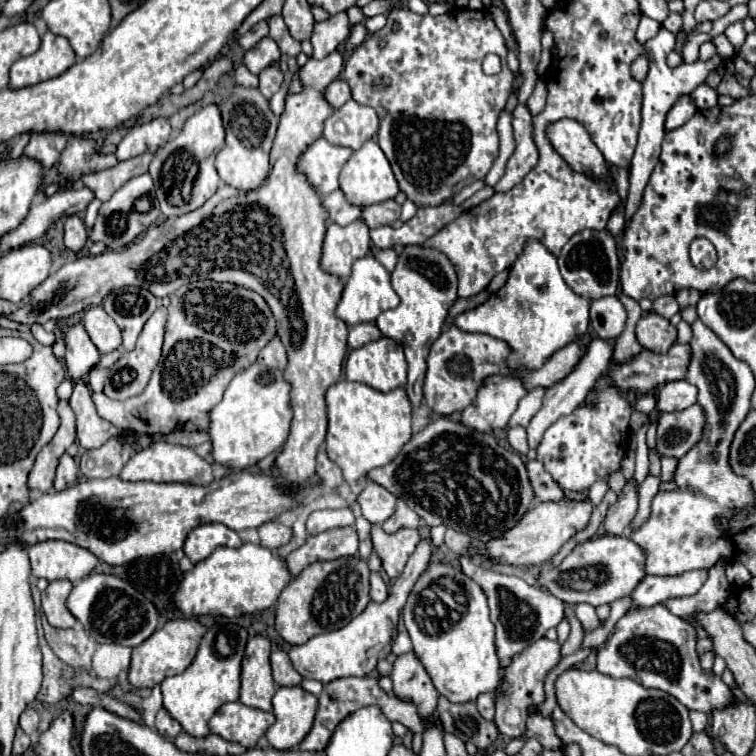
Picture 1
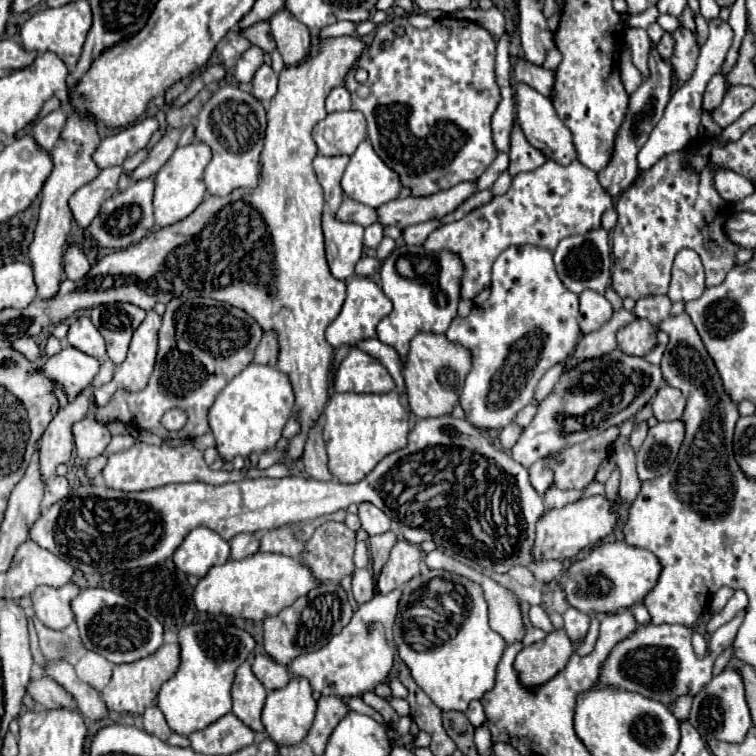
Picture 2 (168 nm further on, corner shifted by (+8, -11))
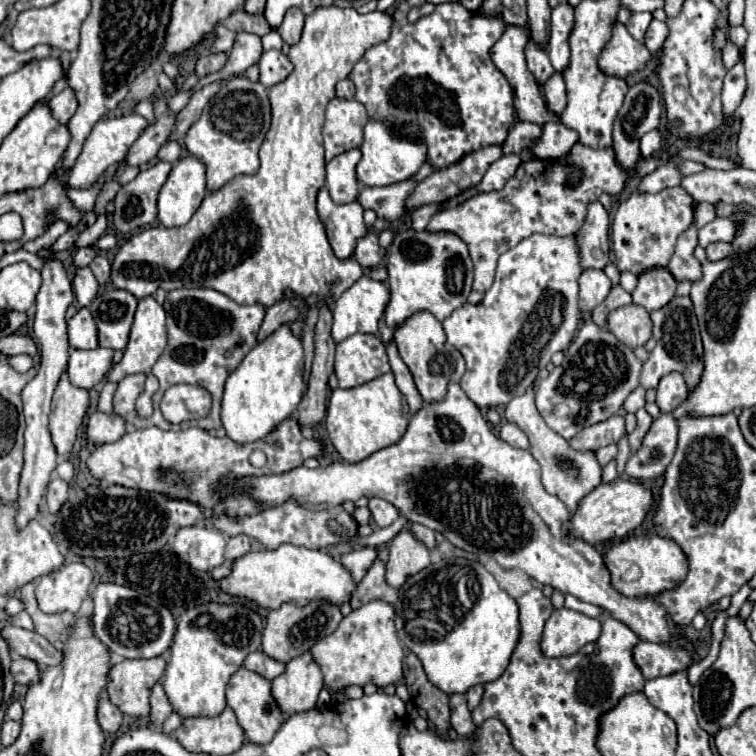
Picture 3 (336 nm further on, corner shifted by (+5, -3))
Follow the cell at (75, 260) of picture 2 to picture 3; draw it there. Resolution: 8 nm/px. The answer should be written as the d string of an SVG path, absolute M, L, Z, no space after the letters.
M77 268L77 274L73 278L73 290L77 296L77 302L85 308L91 304L91 300L95 300L99 284L93 276L93 272L89 268Z

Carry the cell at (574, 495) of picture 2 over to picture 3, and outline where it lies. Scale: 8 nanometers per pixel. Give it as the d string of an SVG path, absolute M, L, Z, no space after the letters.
M533 386L523 396L517 396L515 400L511 400L505 406L505 418L509 422L517 424L527 434L529 444L531 444L531 454L537 460L545 458L545 474L541 476L543 478L543 486L545 486L545 490L549 494L555 494L557 498L561 498L567 504L567 508L571 510L571 514L573 514L577 510L581 498L587 496L591 490L595 490L601 484L601 472L603 472L603 468L597 462L595 452L573 450L563 436L559 436L557 432L553 432L551 428L547 428L547 424L543 422L541 414L535 408Z

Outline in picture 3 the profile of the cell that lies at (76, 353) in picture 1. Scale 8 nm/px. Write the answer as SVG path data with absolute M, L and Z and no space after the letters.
M95 348L95 350L73 350L69 356L69 378L77 388L91 390L113 366L113 350Z

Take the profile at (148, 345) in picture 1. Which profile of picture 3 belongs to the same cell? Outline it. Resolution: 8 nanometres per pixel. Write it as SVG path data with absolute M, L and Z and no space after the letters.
M147 296L147 298L141 298L139 304L137 304L137 312L135 312L135 320L133 320L133 326L131 326L131 336L129 336L129 344L123 352L123 360L119 364L115 364L109 372L109 382L119 382L123 380L125 376L131 376L131 374L149 374L153 364L157 362L157 358L163 354L167 346L167 326L165 326L165 310L161 304L155 302L153 296Z

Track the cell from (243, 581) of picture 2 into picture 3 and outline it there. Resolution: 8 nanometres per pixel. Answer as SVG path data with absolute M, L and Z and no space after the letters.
M283 544L277 550L249 552L243 558L237 558L231 574L221 580L221 590L233 596L249 598L263 608L279 608L285 602L303 606L311 600L327 600L335 606L343 606L351 600L355 586L357 584L351 578L351 572L327 552L297 548L293 544Z

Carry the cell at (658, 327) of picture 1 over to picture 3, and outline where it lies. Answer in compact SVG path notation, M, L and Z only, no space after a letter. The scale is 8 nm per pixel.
M629 304L609 312L607 328L611 334L617 336L619 342L627 344L629 348L637 348L645 346L645 342L651 338L653 324L649 312L643 306Z

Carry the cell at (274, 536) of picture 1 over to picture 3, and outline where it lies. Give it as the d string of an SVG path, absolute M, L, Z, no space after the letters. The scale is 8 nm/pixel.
M233 536L233 538L229 538L227 548L225 548L225 560L233 562L239 556L245 556L247 552L249 552L249 538L247 536Z

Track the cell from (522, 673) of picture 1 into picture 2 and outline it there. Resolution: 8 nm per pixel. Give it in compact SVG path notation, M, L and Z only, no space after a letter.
M554 630L544 640L524 646L514 660L520 684L528 690L546 684L566 666L576 648L578 644L570 642L564 630Z

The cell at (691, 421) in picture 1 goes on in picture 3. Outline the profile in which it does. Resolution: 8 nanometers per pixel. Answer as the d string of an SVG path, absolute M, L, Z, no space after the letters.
M671 414L653 420L643 438L641 450L633 452L625 464L625 476L635 480L651 480L663 476L677 448L677 422Z

